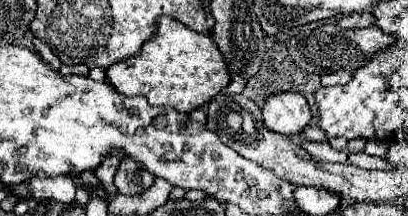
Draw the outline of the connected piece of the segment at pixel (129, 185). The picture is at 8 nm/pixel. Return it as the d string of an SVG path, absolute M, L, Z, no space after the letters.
M124 157L116 169L114 185L122 195L136 195L152 187L154 179L156 177L152 177L152 173L144 169L144 165L136 165L136 161L132 161L130 157Z

